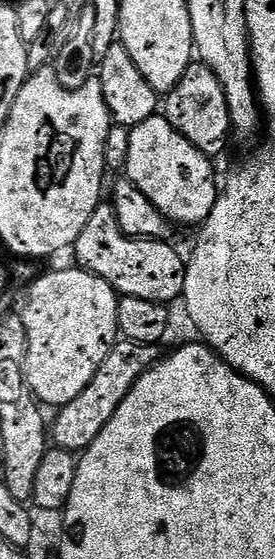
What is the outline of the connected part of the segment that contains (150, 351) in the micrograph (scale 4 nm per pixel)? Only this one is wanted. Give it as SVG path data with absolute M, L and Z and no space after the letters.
M126 339L120 340L109 351L105 363L101 363L97 375L93 375L89 387L85 387L85 391L81 391L77 399L73 399L56 412L59 414L55 417L55 425L53 421L50 426L50 440L60 449L72 451L88 449L93 439L97 439L97 435L105 431L105 423L109 423L109 419L117 415L117 407L121 407L125 395L129 395L137 379L141 379L141 375L148 373L161 360L159 348L158 344L150 345Z

